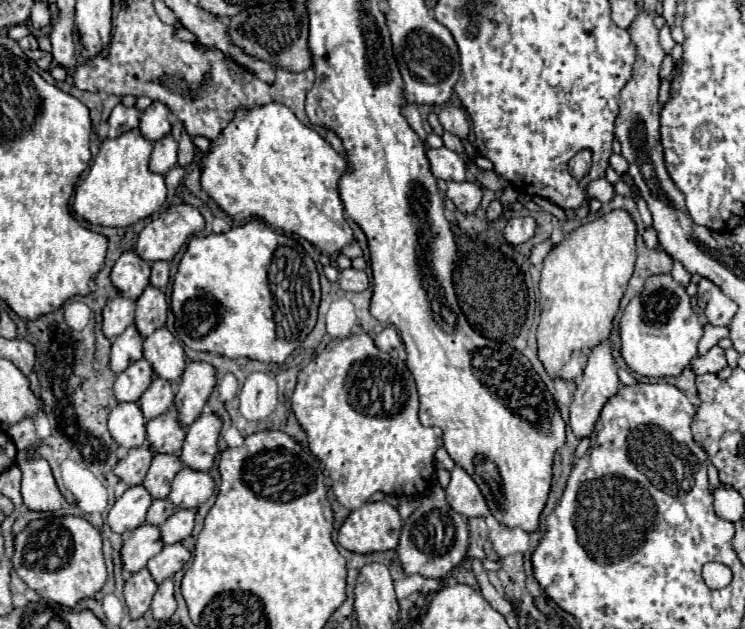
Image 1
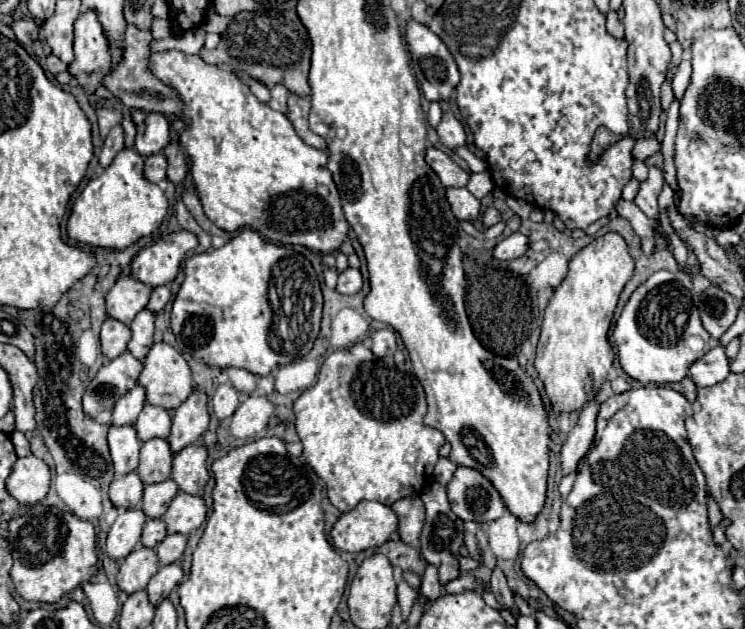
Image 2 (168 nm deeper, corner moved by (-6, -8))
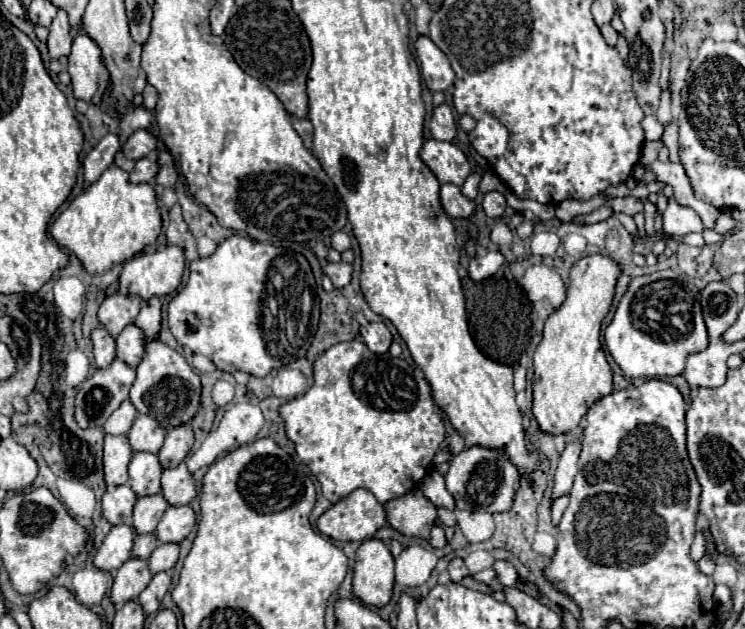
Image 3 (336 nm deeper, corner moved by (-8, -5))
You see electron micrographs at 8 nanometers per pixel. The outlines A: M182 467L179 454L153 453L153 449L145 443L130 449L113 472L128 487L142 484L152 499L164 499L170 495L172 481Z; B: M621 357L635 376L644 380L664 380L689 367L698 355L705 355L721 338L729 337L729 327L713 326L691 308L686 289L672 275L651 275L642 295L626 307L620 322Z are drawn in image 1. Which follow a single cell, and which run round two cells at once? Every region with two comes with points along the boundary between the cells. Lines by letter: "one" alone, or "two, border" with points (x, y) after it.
A: two, border (155, 453), (148, 468), (141, 483)
B: two, border (704, 322), (702, 325), (703, 333), (696, 347), (698, 354)

